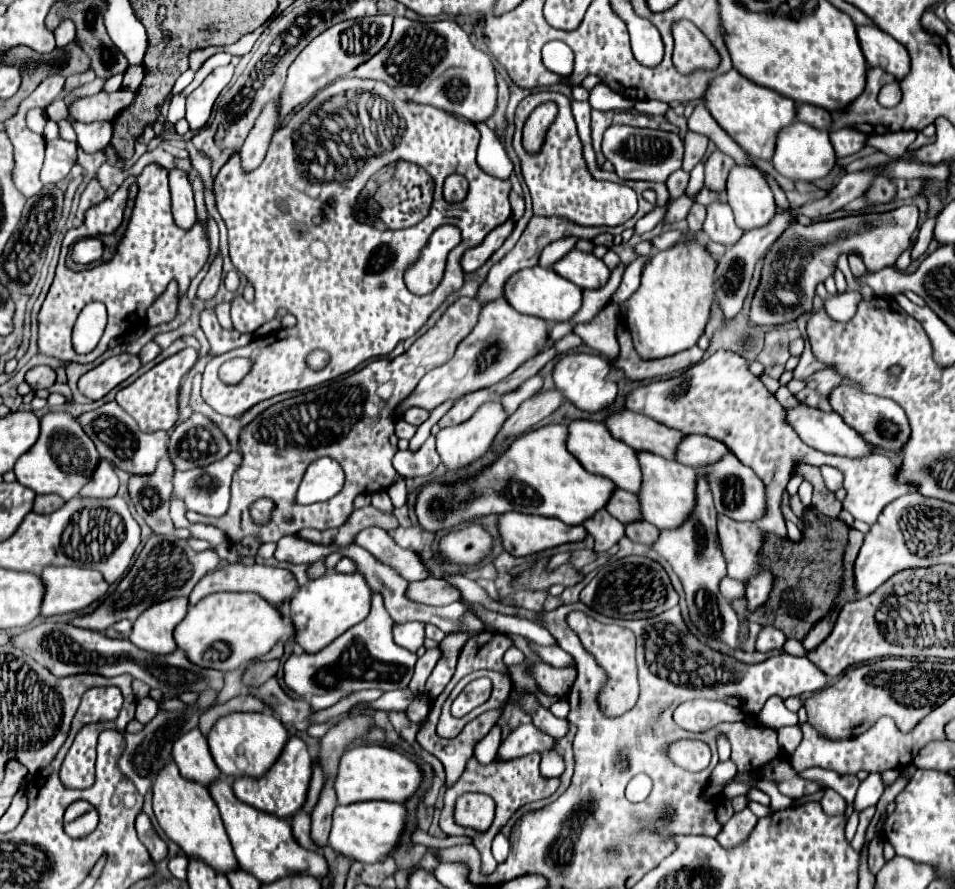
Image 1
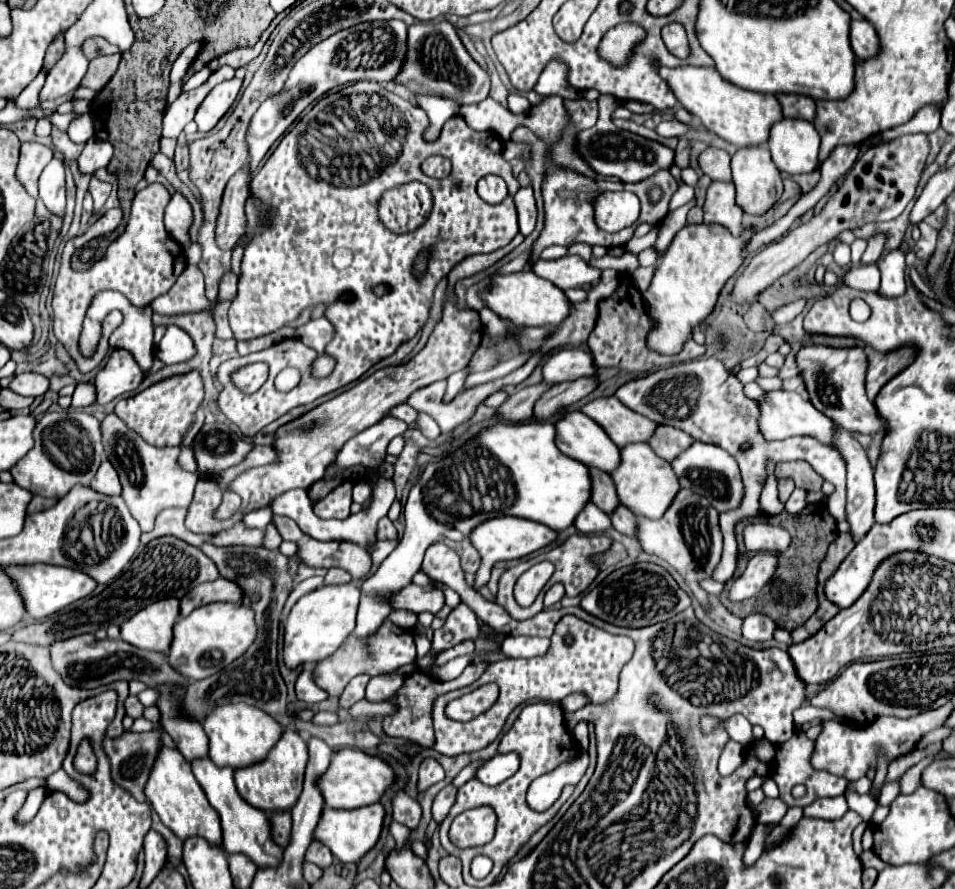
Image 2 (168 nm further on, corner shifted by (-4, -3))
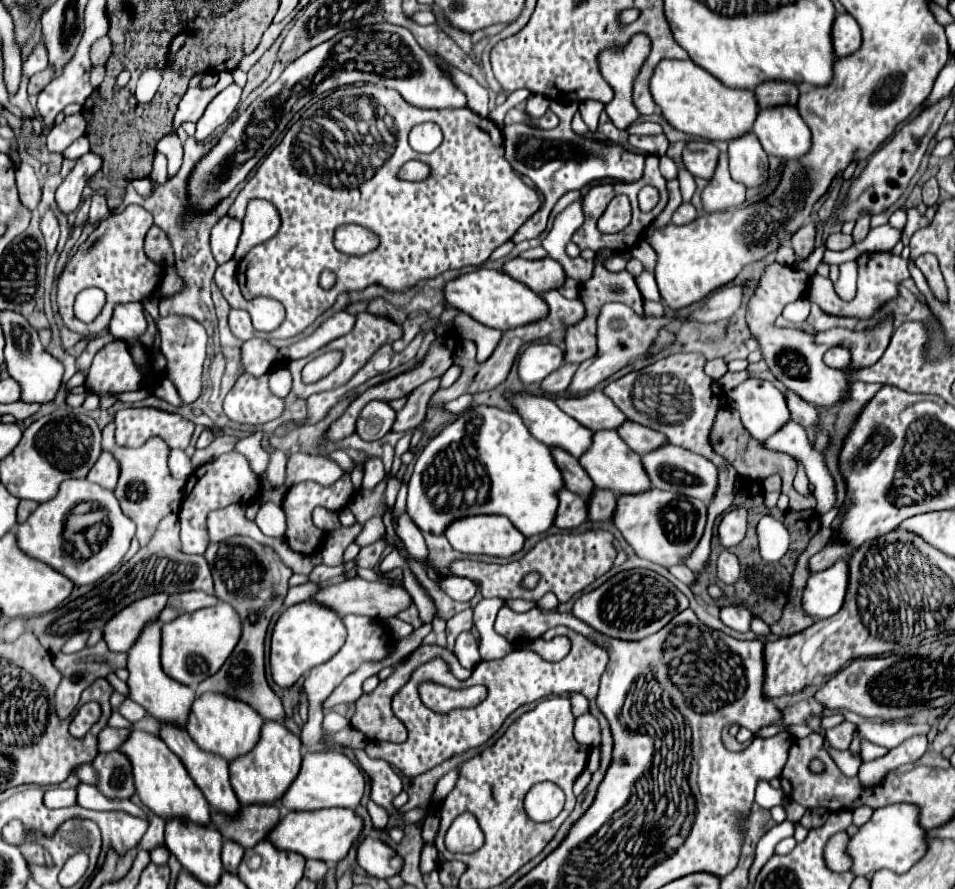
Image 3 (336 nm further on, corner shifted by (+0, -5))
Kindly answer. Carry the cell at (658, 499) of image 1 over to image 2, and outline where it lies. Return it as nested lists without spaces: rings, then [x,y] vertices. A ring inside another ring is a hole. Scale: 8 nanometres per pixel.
[[[627,444],[621,448],[621,466],[611,474],[615,480],[619,500],[627,506],[635,516],[645,516],[649,520],[659,520],[673,502],[673,496],[679,492],[679,480],[673,476],[671,462],[661,460],[649,444]]]

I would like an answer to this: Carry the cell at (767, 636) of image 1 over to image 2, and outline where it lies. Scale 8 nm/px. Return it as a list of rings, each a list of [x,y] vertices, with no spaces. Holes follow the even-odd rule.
[[[751,614],[743,620],[743,636],[751,642],[767,642],[773,640],[775,624],[765,614]]]

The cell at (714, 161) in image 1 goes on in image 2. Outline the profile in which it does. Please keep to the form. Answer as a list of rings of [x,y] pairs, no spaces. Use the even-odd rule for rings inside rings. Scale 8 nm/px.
[[[707,148],[699,156],[699,166],[715,182],[731,182],[731,156],[719,148]]]

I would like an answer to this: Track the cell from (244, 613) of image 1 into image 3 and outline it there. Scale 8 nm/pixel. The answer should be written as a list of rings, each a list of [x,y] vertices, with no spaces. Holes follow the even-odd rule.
[[[219,602],[217,606],[201,608],[191,614],[181,614],[181,618],[163,624],[161,666],[169,678],[195,688],[199,682],[213,676],[223,666],[223,662],[229,658],[235,644],[239,642],[239,636],[241,636],[239,616],[225,602]]]

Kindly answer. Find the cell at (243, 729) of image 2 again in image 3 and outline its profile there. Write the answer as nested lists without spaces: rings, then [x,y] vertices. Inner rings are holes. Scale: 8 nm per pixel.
[[[201,694],[191,704],[185,724],[191,738],[203,750],[219,754],[225,760],[233,760],[241,754],[247,754],[259,740],[263,718],[251,706],[245,706],[245,702],[237,702],[235,698],[229,698],[225,694]]]

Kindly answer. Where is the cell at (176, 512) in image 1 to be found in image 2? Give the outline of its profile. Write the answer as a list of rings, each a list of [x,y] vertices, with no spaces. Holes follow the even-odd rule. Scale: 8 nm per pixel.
[[[107,414],[101,422],[101,434],[103,434],[103,448],[107,454],[107,460],[113,464],[121,478],[123,486],[123,500],[129,506],[131,516],[141,524],[143,532],[149,532],[153,528],[155,516],[163,508],[187,508],[193,500],[193,490],[197,484],[197,476],[191,472],[185,472],[177,464],[179,446],[151,446],[137,432],[131,432],[127,424],[117,414]]]

